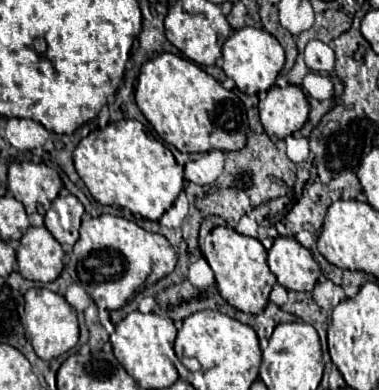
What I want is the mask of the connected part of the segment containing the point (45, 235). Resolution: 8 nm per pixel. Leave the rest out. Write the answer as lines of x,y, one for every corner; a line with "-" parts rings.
28,228
16,250
18,272
26,280
52,282
64,268
64,250
60,242
44,228

